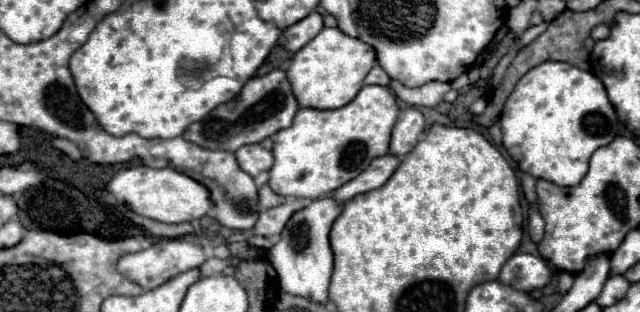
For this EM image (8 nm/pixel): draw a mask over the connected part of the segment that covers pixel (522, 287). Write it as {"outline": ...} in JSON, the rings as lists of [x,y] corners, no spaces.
{"outline":[[[515,253],[499,273],[499,281],[503,285],[509,285],[525,293],[545,287],[549,279],[551,279],[549,263],[529,253]]]}

